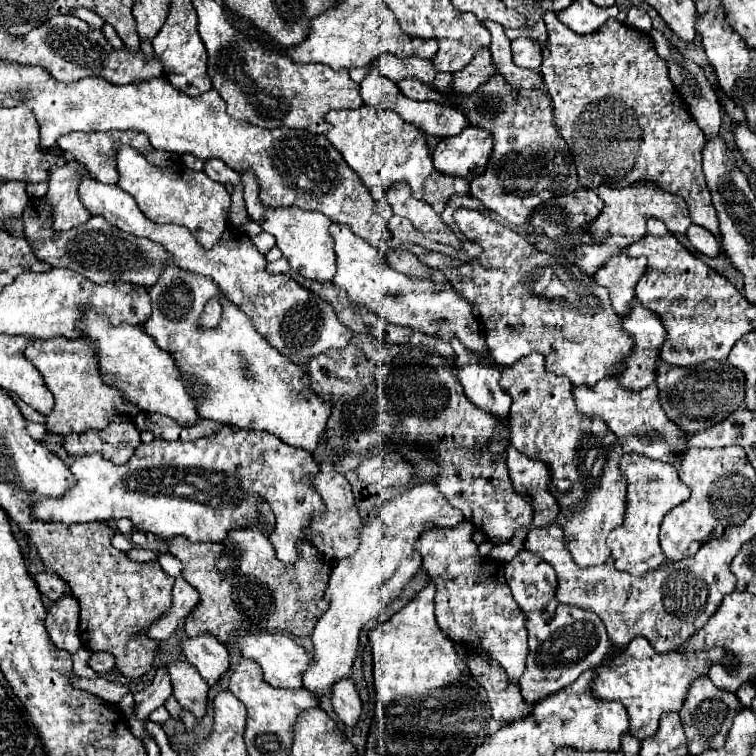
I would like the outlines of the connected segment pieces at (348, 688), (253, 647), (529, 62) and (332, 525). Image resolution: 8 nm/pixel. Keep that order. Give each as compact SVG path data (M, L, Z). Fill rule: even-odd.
M340 679L332 687L332 705L336 715L346 727L354 727L360 719L360 695L352 683L352 679Z
M260 633L260 635L244 635L238 637L238 647L242 651L242 657L250 657L254 661L260 663L262 671L264 671L264 679L272 685L272 687L282 687L282 689L302 689L302 671L308 669L312 657L310 653L298 645L296 641L292 641L290 637L282 635L282 633Z
M520 37L511 42L512 57L518 67L526 69L538 69L540 67L540 43L528 37Z
M322 469L314 477L314 487L318 489L320 497L326 503L326 511L318 517L314 517L310 531L312 531L312 541L314 547L318 547L318 553L322 553L330 563L336 565L340 559L346 559L354 555L354 551L360 545L360 531L362 531L362 519L358 515L358 509L354 505L354 495L350 489L350 483L344 479L344 475L332 471L332 469Z

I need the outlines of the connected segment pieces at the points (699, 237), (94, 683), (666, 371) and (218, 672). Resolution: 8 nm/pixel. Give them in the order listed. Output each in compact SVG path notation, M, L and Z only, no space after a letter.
M692 225L692 227L686 231L686 237L688 237L688 241L692 243L692 247L694 247L698 253L702 253L704 257L710 257L710 259L718 257L718 253L720 253L720 241L718 241L708 229L698 227L698 225Z
M74 677L72 683L84 691L94 693L96 697L108 701L108 703L120 703L124 695L130 693L130 689L126 685L120 683L112 683L104 677L96 677L96 679L84 679L84 677Z
M726 359L706 361L698 367L674 367L670 363L662 363L656 371L656 383L662 391L660 399L666 415L670 415L678 427L690 433L710 429L726 419L730 411L736 411L744 405L744 373L738 367L732 367Z
M200 635L194 639L184 637L182 649L186 661L198 669L208 685L216 685L230 667L230 655L226 647L212 635Z

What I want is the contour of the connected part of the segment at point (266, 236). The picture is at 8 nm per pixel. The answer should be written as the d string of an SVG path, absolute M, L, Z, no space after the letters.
M260 233L260 235L254 235L254 237L250 237L252 239L252 243L256 245L256 249L260 251L260 253L268 253L276 243L274 243L274 237L270 235L270 233Z

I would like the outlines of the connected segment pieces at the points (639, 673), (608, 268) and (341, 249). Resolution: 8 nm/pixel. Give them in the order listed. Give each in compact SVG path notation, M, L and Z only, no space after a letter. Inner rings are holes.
M644 637L634 638L624 653L614 657L608 667L598 667L592 689L596 697L608 701L620 701L630 719L630 735L638 739L648 739L656 735L660 717L670 711L680 711L686 699L690 685L708 675L712 665L724 665L730 673L736 673L738 661L732 653L722 647L714 647L708 651L672 651L672 653L656 653Z
M614 255L594 273L596 283L604 285L610 291L612 307L620 317L628 313L630 301L634 299L634 285L638 283L644 269L644 257L632 259L628 255Z
M332 223L330 235L334 237L336 257L338 257L338 271L332 281L336 287L348 293L352 303L372 309L388 323L410 327L426 335L436 333L436 337L442 337L446 341L450 341L452 337L458 337L472 351L486 349L486 341L484 341L484 335L480 333L480 323L476 321L472 305L462 295L458 295L450 283L444 285L440 293L434 293L432 279L428 277L416 279L416 277L396 273L394 269L382 263L380 253L372 245L360 239L358 235L354 235L350 227Z

